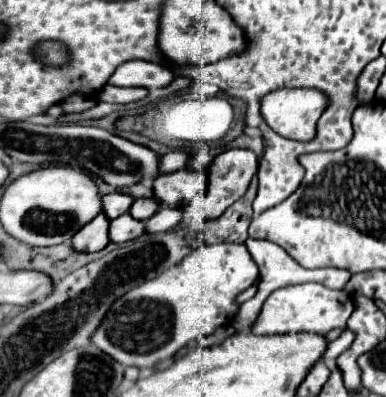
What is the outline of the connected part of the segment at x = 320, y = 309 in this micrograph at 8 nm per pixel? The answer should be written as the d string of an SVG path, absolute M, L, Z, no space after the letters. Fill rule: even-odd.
M321 283L289 285L273 291L263 303L263 311L253 325L255 335L287 335L287 333L315 333L327 335L333 329L345 329L353 311L353 299L343 291L327 289Z

